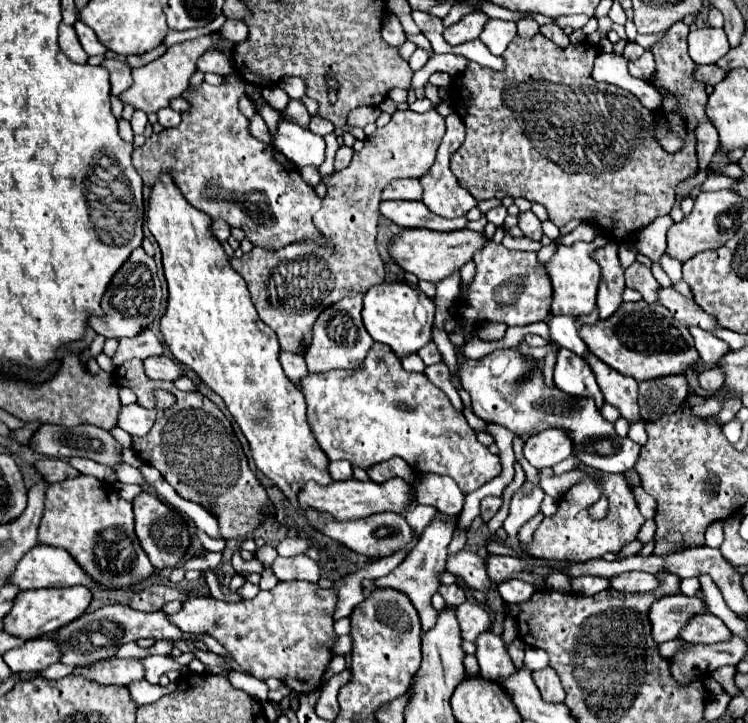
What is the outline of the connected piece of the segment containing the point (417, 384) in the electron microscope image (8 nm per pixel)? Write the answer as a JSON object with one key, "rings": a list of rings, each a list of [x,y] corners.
{"rings":[[[374,343],[374,345],[370,347],[370,351],[368,351],[368,355],[366,355],[366,359],[364,359],[364,367],[352,369],[352,371],[332,369],[332,371],[324,371],[324,373],[308,373],[308,375],[304,375],[304,377],[300,379],[298,389],[302,391],[302,395],[304,395],[304,399],[306,399],[307,420],[308,423],[310,423],[310,429],[312,429],[316,441],[320,443],[322,451],[328,455],[330,461],[348,459],[354,467],[368,469],[368,467],[372,467],[372,465],[376,465],[376,463],[380,463],[380,461],[386,461],[386,459],[390,459],[390,457],[402,457],[416,473],[438,473],[438,475],[448,475],[448,477],[452,477],[452,479],[458,483],[458,487],[462,489],[462,493],[472,493],[474,489],[478,489],[478,487],[482,487],[484,483],[488,483],[490,479],[494,479],[494,477],[500,473],[500,469],[502,469],[502,467],[500,467],[500,457],[492,455],[492,453],[488,451],[488,447],[484,447],[484,445],[476,439],[474,429],[468,425],[468,421],[464,419],[464,415],[458,413],[458,411],[452,407],[448,395],[446,395],[442,389],[438,389],[436,385],[432,385],[424,373],[410,373],[410,371],[406,371],[406,369],[402,367],[400,359],[396,359],[396,355],[392,355],[392,349],[390,349],[388,345],[384,345],[384,343]]]}

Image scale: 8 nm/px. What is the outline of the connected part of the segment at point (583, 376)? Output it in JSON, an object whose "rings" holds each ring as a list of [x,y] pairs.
{"rings":[[[560,349],[558,353],[558,361],[554,367],[554,383],[566,395],[592,397],[598,409],[602,409],[604,405],[604,397],[592,369],[582,357],[568,349]]]}

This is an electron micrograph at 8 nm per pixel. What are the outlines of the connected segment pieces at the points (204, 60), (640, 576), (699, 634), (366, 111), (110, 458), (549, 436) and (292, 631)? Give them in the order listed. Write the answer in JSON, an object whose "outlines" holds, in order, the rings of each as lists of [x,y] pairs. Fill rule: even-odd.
{"outlines":[[[[212,49],[212,51],[208,51],[208,55],[202,55],[202,57],[200,57],[198,69],[200,69],[202,73],[216,73],[216,75],[220,75],[220,77],[234,73],[232,57],[224,55],[224,53],[216,51],[216,49]]],[[[628,571],[610,577],[610,589],[622,593],[648,593],[656,587],[656,577],[642,571]]],[[[712,613],[710,615],[700,615],[700,619],[692,619],[688,627],[684,627],[684,633],[680,637],[688,643],[722,643],[732,639],[732,631]]],[[[364,105],[364,107],[358,107],[356,111],[352,111],[348,115],[348,125],[352,125],[352,127],[364,127],[368,123],[376,123],[378,115],[380,115],[380,107],[366,107]]],[[[44,423],[30,439],[30,447],[42,455],[50,455],[50,457],[88,457],[92,461],[98,461],[102,465],[116,465],[120,463],[120,451],[122,447],[114,441],[114,437],[94,425],[78,425],[78,427],[58,427],[58,425],[50,425]]],[[[546,429],[530,437],[524,445],[524,457],[532,467],[544,469],[568,459],[574,453],[574,441],[564,429]]],[[[280,581],[274,589],[260,591],[254,599],[240,599],[236,603],[220,601],[210,595],[188,597],[188,601],[182,603],[182,611],[176,615],[170,615],[170,619],[182,631],[206,633],[214,637],[232,655],[232,659],[252,677],[260,681],[276,677],[290,691],[298,695],[306,695],[316,691],[322,685],[324,673],[334,657],[334,643],[336,643],[334,617],[332,617],[334,605],[336,605],[336,593],[332,589],[320,589],[318,585],[308,581]],[[186,615],[192,615],[192,623],[184,623]]]]}

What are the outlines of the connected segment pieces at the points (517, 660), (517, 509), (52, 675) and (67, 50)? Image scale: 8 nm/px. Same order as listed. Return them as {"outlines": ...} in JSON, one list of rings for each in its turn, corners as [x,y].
{"outlines":[[[[516,637],[508,647],[510,658],[518,669],[524,667],[525,647],[525,643],[519,637]]],[[[524,483],[514,495],[510,503],[510,515],[504,521],[504,529],[510,537],[518,537],[520,527],[530,521],[538,511],[540,503],[544,499],[544,491],[540,487],[534,487],[532,483]]],[[[56,663],[52,667],[48,667],[46,671],[40,673],[40,677],[46,677],[46,679],[62,679],[66,675],[72,675],[76,667],[70,667],[70,665],[64,665],[64,663]]],[[[64,23],[60,25],[60,49],[74,63],[86,63],[88,61],[88,55],[82,51],[74,27],[68,27]]]]}

